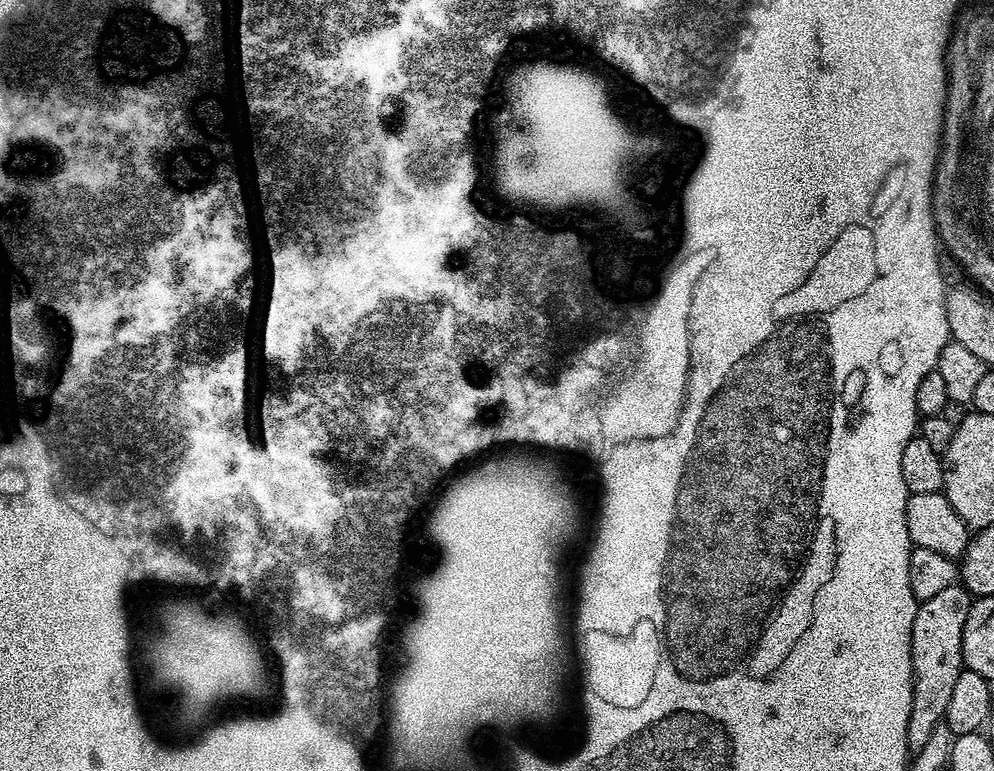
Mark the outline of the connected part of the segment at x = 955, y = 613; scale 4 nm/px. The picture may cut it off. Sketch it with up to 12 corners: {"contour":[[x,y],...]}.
{"contour":[[955,582],[919,601],[909,753],[929,741],[965,671],[973,599]]}

